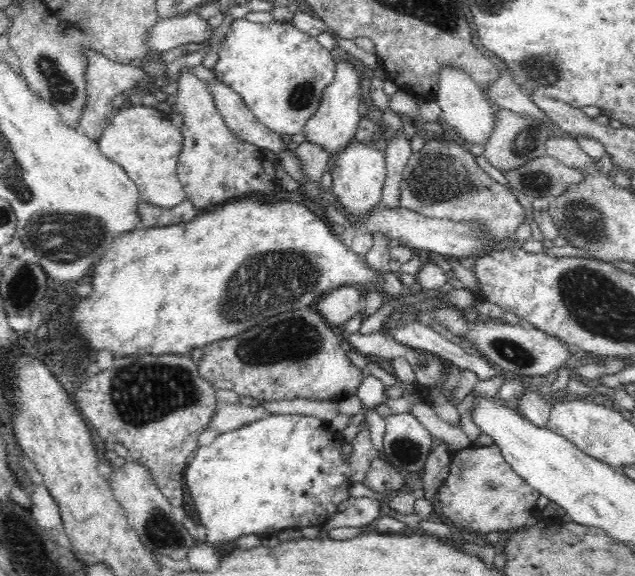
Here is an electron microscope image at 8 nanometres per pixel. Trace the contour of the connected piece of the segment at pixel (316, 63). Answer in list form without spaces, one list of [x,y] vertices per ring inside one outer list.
[[[238,18],[232,22],[217,52],[219,57],[213,68],[216,78],[242,97],[248,110],[252,111],[262,125],[280,135],[303,131],[308,119],[318,110],[324,90],[334,80],[336,63],[332,52],[324,49],[316,38],[310,37],[292,23],[282,24],[272,20],[268,24],[256,24]]]

